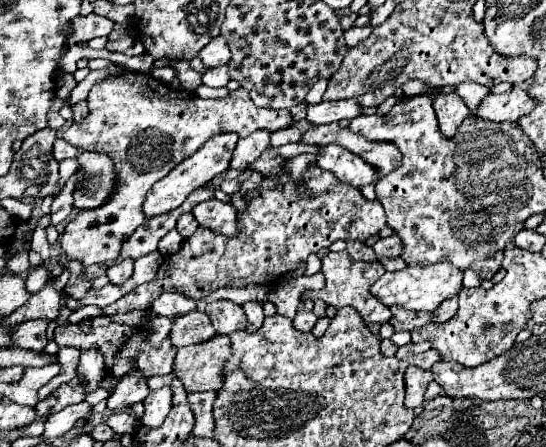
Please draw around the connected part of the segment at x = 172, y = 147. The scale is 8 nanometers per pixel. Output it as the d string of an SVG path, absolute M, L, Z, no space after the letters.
M125 71L119 77L107 77L107 79L99 81L97 85L93 85L93 89L89 91L89 97L87 97L87 105L89 105L87 119L83 119L77 125L71 125L63 133L63 139L83 151L97 151L97 153L105 153L107 157L111 157L111 161L115 165L117 185L113 189L113 195L109 195L109 199L101 207L79 211L79 215L71 223L65 225L65 231L59 239L65 255L83 265L93 265L97 261L113 261L117 257L121 243L133 233L133 229L137 229L137 225L141 225L145 221L143 201L145 201L145 195L151 189L151 185L157 183L159 179L163 179L185 157L193 155L213 133L233 131L241 137L247 137L249 133L257 131L257 129L277 131L277 129L289 127L293 123L289 109L277 111L277 109L269 109L269 107L265 107L265 109L255 107L247 89L231 91L227 97L221 97L221 99L201 99L193 91L179 91L179 89L163 85L161 81L157 81L145 73L133 73L133 71Z

